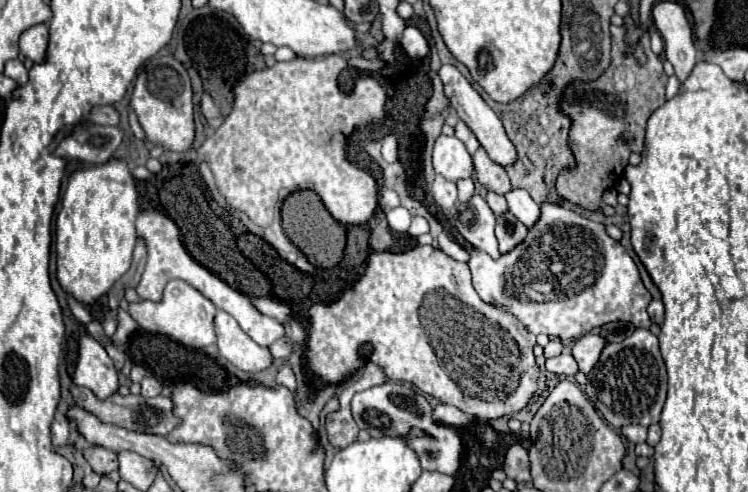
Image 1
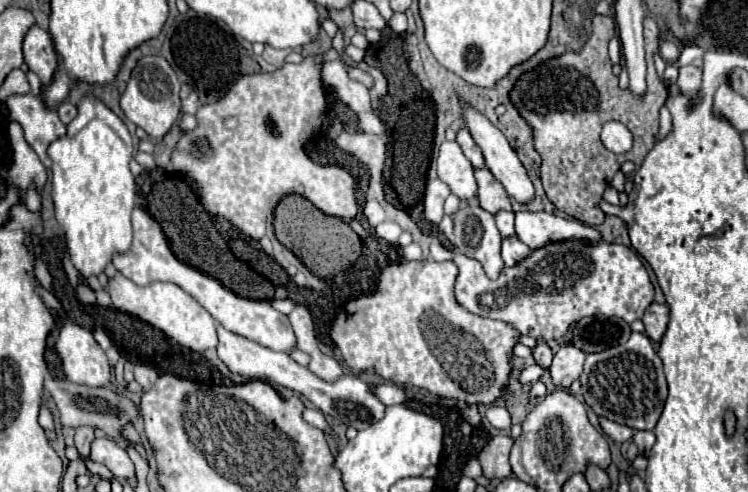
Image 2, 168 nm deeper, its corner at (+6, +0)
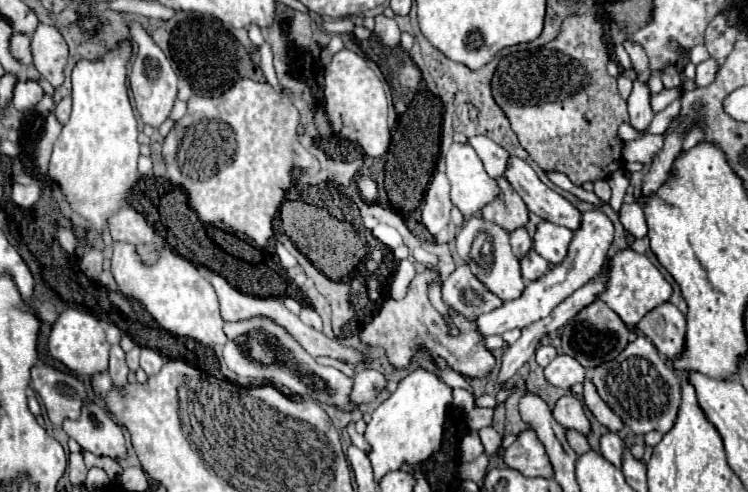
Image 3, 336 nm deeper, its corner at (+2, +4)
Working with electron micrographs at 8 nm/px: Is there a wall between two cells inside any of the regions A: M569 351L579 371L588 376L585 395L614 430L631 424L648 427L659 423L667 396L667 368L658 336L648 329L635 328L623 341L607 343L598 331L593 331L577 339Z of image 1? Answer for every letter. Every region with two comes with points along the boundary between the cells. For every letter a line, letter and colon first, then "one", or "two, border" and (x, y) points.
A: two, border (607, 343), (601, 350), (599, 358), (587, 373), (588, 375)

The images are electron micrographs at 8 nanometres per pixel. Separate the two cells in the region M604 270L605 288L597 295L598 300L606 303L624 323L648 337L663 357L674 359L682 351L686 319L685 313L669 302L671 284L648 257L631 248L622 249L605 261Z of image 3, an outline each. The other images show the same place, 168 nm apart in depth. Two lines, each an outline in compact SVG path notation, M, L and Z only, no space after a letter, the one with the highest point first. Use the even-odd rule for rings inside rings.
M626 248L618 251L613 257L605 261L605 288L599 292L597 298L606 303L614 313L619 315L624 323L632 328L641 321L642 317L662 303L669 302L672 287L654 263L637 253L634 249Z
M672 302L654 307L633 328L648 337L667 359L674 359L682 351L686 333L685 313Z

